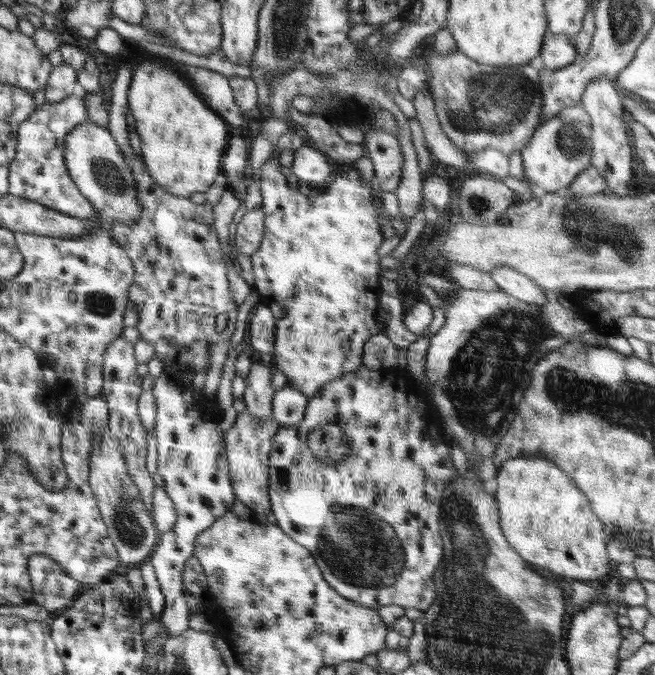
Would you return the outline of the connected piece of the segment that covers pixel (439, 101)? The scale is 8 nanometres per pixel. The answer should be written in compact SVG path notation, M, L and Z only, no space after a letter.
M457 47L448 55L431 51L425 60L427 90L434 100L440 128L454 146L466 153L492 147L508 156L527 145L542 116L542 91L531 63L503 68L480 64Z

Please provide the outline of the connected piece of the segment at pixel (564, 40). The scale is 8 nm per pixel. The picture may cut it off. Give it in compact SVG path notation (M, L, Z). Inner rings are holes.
M546 34L540 54L546 70L560 70L576 58L576 46L566 34Z

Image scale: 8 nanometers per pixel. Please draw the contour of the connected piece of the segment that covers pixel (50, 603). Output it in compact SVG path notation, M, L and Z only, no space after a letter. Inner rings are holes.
M34 554L28 560L28 572L33 588L32 602L57 614L70 606L78 594L79 582L68 575L46 554Z

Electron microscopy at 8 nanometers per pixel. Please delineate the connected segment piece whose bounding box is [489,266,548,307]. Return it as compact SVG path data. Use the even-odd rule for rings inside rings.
M495 266L489 274L498 287L502 288L505 293L515 296L518 300L537 307L548 301L542 287L510 266Z

